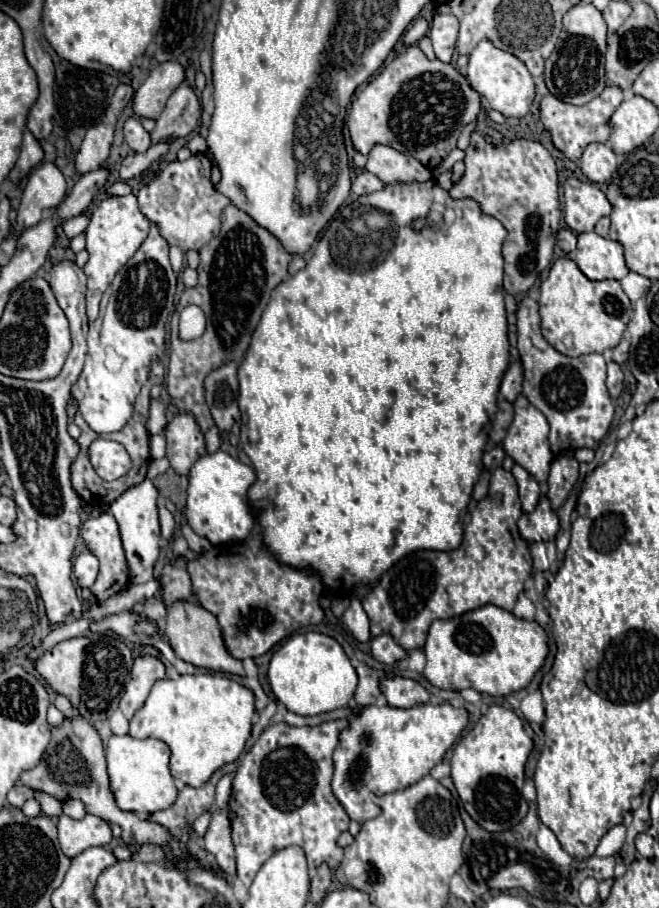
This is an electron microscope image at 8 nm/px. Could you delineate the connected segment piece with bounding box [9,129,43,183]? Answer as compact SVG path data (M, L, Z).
M25 129L19 159L17 159L17 163L15 163L15 167L13 167L11 175L9 175L11 181L19 183L21 177L25 177L31 169L35 169L41 163L41 159L43 159L43 149L41 149L39 141L35 139L35 135L29 129Z

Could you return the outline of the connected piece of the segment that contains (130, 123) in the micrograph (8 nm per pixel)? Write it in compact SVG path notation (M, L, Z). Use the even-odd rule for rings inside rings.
M133 117L127 119L125 121L125 127L123 127L123 133L125 133L125 141L129 143L129 147L135 153L145 153L153 145L149 133L141 127L139 119L133 119Z

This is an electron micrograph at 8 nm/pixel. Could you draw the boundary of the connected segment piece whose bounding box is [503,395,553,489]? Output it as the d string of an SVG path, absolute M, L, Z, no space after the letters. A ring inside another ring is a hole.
M519 395L513 405L515 405L515 417L513 417L513 423L507 429L505 439L503 439L503 449L515 463L519 463L525 471L529 471L541 483L541 487L545 489L549 467L551 467L551 461L553 461L553 453L551 453L549 443L547 443L549 423L541 415L541 411L537 411L523 395Z

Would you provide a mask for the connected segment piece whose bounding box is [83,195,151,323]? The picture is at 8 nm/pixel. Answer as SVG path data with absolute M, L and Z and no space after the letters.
M125 195L125 197L107 197L93 207L91 223L87 229L87 251L89 251L89 261L83 267L87 275L87 317L89 323L93 323L99 315L99 301L113 281L113 275L135 255L137 247L145 241L145 235L149 233L151 221L139 211L135 195Z

